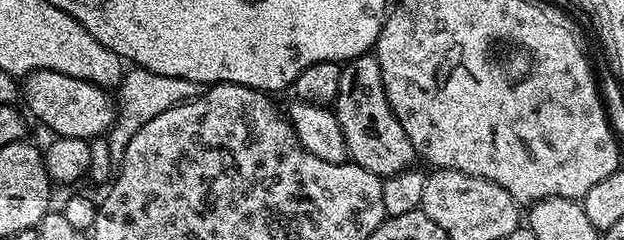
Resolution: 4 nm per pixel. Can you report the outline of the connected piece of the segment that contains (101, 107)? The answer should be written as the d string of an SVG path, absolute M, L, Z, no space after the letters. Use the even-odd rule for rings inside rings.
M37 70L22 77L21 100L27 103L26 111L31 111L55 136L90 142L106 137L116 121L117 100L108 89L55 70Z

